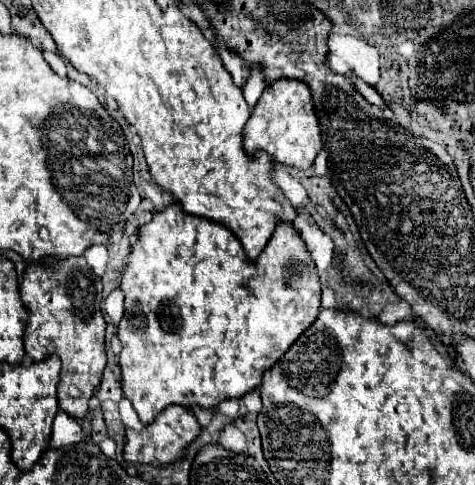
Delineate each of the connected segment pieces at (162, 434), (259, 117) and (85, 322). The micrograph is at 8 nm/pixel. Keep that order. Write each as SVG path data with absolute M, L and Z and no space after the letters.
M173 405L173 407L167 407L161 415L157 415L157 419L151 425L147 425L141 433L129 431L123 457L129 463L155 463L157 461L159 467L173 465L177 459L181 461L185 457L187 447L195 441L195 437L199 437L199 433L201 433L201 425L197 423L195 415L191 411L185 411L185 407Z
M279 79L277 83L267 85L265 95L257 101L257 107L243 129L243 147L249 155L255 151L267 151L277 163L309 169L323 149L321 129L311 103L309 87L297 79Z
M83 257L67 259L65 263L45 263L45 267L29 265L21 281L21 299L29 313L25 351L33 361L43 361L49 355L61 359L59 411L77 421L87 415L89 399L99 387L107 363L101 291L101 281Z

